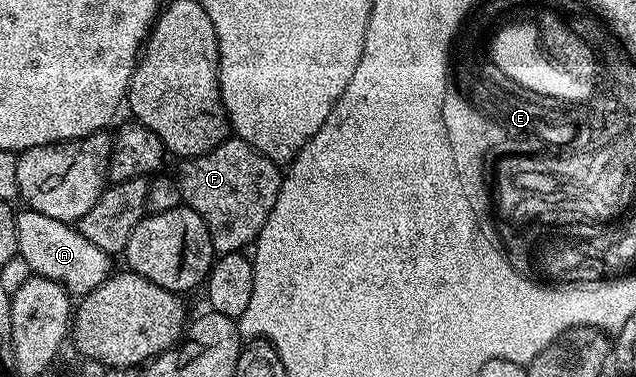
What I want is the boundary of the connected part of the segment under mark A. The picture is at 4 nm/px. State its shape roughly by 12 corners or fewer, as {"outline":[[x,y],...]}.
{"outline":[[28,208],[19,256],[73,296],[114,273],[80,230]]}

